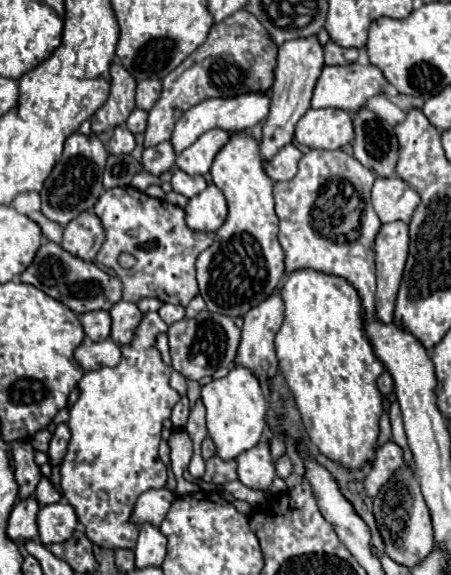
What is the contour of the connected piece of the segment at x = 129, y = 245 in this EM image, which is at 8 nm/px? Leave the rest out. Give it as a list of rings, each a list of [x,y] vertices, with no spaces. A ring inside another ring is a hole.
[[[114,187],[104,191],[90,213],[98,215],[106,231],[106,241],[96,255],[96,261],[118,273],[124,285],[124,301],[138,303],[144,297],[156,297],[164,303],[184,307],[190,303],[190,299],[198,293],[194,261],[206,247],[210,247],[214,233],[192,231],[184,221],[186,213],[182,207],[164,199],[148,197],[134,187]],[[130,231],[136,231],[136,235],[130,235]],[[122,253],[132,255],[136,265],[124,269],[118,261]]]

